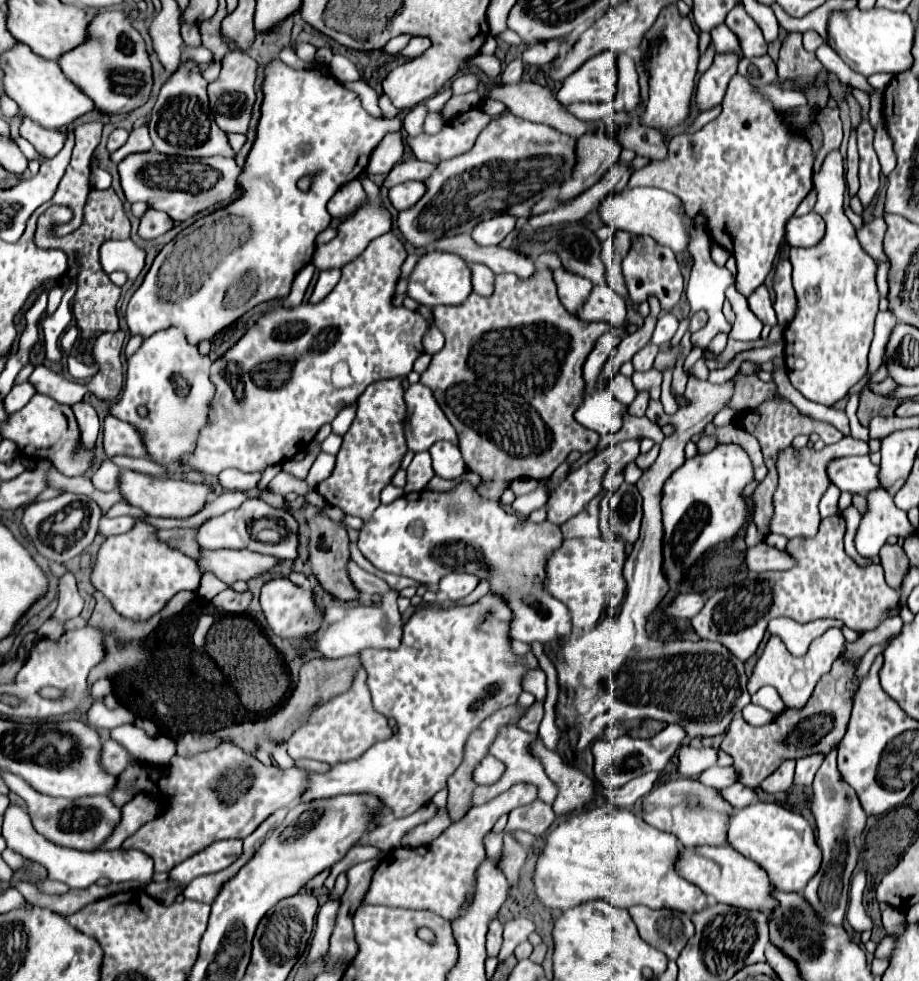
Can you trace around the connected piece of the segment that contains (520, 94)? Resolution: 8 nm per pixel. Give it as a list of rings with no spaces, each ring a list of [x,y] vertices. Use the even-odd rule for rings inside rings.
[[[519,81],[515,85],[495,85],[491,87],[489,97],[503,101],[511,113],[523,119],[547,123],[575,139],[579,139],[589,129],[589,125],[575,119],[561,107],[549,87],[537,85],[533,81]]]

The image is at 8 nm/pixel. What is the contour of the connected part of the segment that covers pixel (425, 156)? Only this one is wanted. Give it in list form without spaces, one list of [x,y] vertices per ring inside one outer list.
[[[471,109],[449,119],[437,135],[419,135],[413,139],[407,137],[407,145],[413,149],[413,155],[419,161],[437,165],[439,161],[471,151],[479,133],[489,121],[491,117],[483,109]]]

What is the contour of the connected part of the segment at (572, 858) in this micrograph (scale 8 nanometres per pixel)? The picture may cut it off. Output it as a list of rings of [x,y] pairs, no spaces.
[[[601,805],[571,815],[545,837],[545,847],[535,869],[535,893],[553,909],[571,909],[583,901],[605,899],[615,907],[645,905],[651,909],[675,909],[687,915],[713,905],[709,897],[683,879],[677,871],[681,841],[645,823],[629,809]]]

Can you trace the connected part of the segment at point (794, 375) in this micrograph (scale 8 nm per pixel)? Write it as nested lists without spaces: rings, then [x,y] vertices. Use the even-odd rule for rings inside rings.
[[[831,151],[821,171],[813,175],[815,191],[817,191],[817,203],[813,207],[815,213],[823,215],[827,223],[825,239],[811,249],[791,247],[789,261],[793,265],[793,289],[799,297],[799,313],[795,315],[795,321],[787,325],[783,339],[785,339],[785,365],[789,379],[793,387],[809,401],[821,403],[821,405],[833,405],[839,399],[847,395],[847,391],[857,385],[869,371],[867,367],[867,353],[873,339],[873,323],[879,313],[879,289],[875,283],[877,263],[871,259],[859,245],[859,239],[855,235],[855,229],[851,221],[845,215],[843,199],[845,199],[845,165],[841,151]]]

